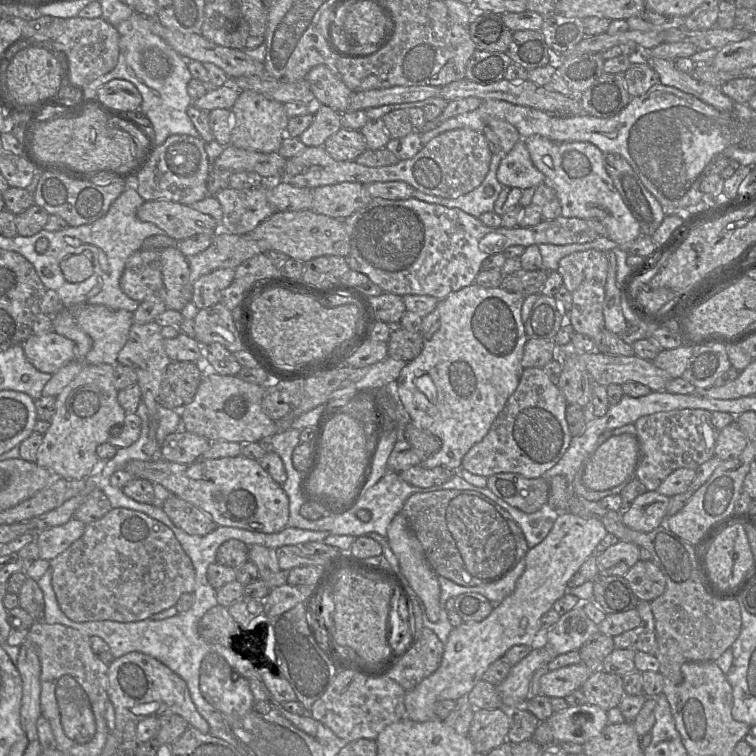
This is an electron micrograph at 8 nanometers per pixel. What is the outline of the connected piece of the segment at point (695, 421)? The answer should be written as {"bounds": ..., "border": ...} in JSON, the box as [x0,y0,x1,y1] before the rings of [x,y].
{"bounds":[636,409,719,491],"border":[[[679,409],[651,414],[636,421],[640,445],[636,475],[647,491],[657,491],[661,483],[675,470],[696,470],[714,456],[719,430],[711,421],[711,413],[705,409]]]}

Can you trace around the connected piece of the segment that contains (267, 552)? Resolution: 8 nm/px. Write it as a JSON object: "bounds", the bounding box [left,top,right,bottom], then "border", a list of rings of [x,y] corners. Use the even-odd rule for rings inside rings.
{"bounds":[248,544,287,589],"border":[[[260,544],[248,546],[249,560],[257,566],[260,578],[270,589],[287,583],[287,572],[280,568],[274,549]]]}

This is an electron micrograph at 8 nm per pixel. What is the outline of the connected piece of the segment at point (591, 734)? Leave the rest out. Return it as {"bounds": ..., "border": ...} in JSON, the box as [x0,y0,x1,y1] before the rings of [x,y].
{"bounds":[546,703,608,746],"border":[[[589,703],[554,712],[546,722],[554,742],[571,742],[582,746],[597,737],[608,724],[607,711]]]}

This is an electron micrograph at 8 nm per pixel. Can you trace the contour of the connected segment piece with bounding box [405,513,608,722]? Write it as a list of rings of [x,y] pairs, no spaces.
[[[560,513],[547,537],[538,545],[530,548],[525,557],[525,569],[518,579],[516,588],[501,603],[495,604],[490,615],[480,622],[463,622],[453,627],[444,646],[439,668],[425,678],[405,695],[406,717],[415,722],[437,719],[435,704],[450,699],[457,700],[467,696],[482,679],[487,668],[515,645],[527,645],[532,649],[546,645],[545,633],[541,632],[541,617],[553,604],[569,591],[569,581],[590,556],[596,554],[596,547],[606,536],[607,530],[597,519],[581,518],[572,513]]]

